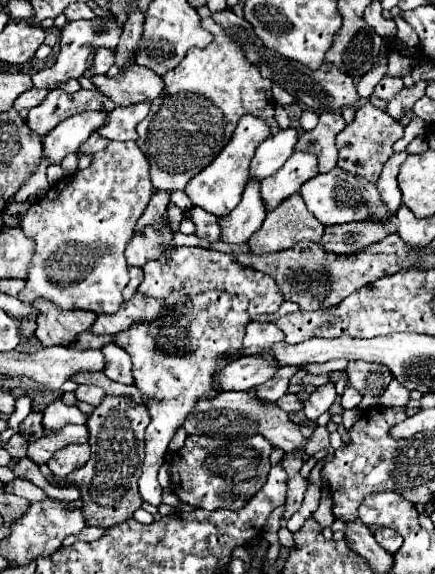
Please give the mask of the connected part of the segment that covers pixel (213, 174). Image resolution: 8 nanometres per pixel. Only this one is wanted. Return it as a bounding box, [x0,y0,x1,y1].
[184,116,270,218]

